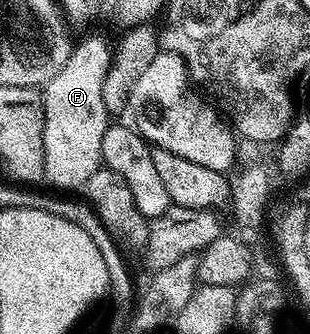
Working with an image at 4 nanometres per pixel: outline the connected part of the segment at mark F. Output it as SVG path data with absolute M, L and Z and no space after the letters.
M86 39L70 52L70 60L41 88L44 109L44 179L70 193L73 187L85 188L86 182L103 166L102 146L108 126L108 112L102 89L110 68L111 44Z

